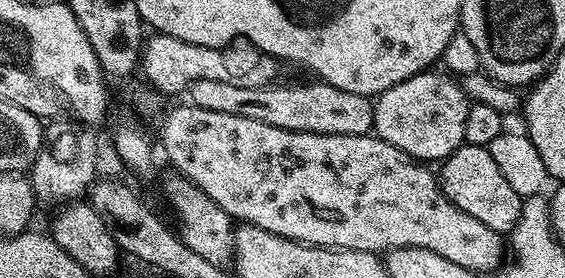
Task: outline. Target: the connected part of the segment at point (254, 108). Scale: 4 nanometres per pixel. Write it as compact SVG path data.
M199 80L187 86L188 101L199 108L207 108L207 112L227 112L230 116L247 116L247 120L263 120L263 124L271 124L275 128L283 128L291 132L311 132L312 134L368 134L373 129L373 102L364 94L343 92L331 84L313 80L310 86L253 86L254 84L219 84L219 80Z

